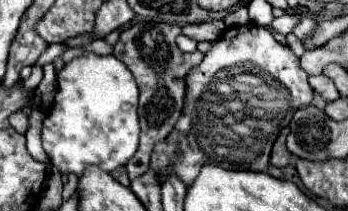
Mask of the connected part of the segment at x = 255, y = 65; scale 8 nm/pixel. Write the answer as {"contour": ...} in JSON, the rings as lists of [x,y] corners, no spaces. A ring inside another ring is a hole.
{"contour":[[[245,24],[239,28],[229,28],[205,54],[203,62],[189,70],[187,74],[187,96],[181,118],[177,120],[169,140],[157,144],[151,156],[151,168],[163,180],[163,174],[173,170],[189,186],[201,172],[203,164],[221,164],[231,170],[255,170],[265,172],[269,164],[271,146],[277,140],[283,124],[291,122],[293,112],[309,106],[313,100],[313,88],[307,82],[307,72],[299,66],[299,58],[291,52],[287,44],[279,44],[265,28],[255,24]],[[179,150],[179,162],[171,162],[173,152]]]}

